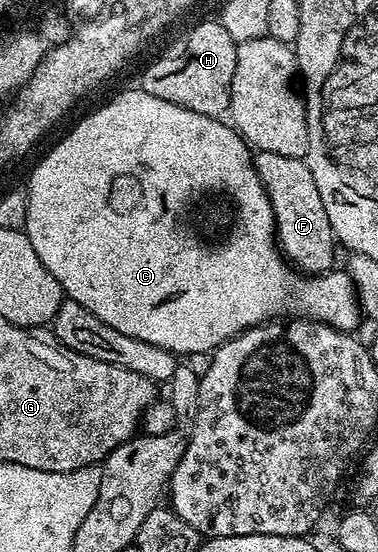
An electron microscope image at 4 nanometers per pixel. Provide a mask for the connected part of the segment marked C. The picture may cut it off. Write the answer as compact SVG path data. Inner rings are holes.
M141 89L126 91L115 97L111 103L103 105L99 111L86 115L38 164L30 175L28 197L28 217L24 228L32 249L36 249L44 269L56 277L67 299L76 301L96 313L104 325L112 325L119 333L127 337L136 337L136 341L148 341L148 345L160 345L176 357L182 355L202 355L213 352L221 343L227 343L232 337L249 327L258 327L267 321L279 317L305 317L315 319L337 331L357 332L360 308L358 290L345 270L331 269L321 273L299 273L284 258L277 242L274 229L274 214L268 201L268 193L254 168L254 155L245 139L234 130L229 122L221 118L213 119L204 113L192 113L172 101L160 101L152 93Z

